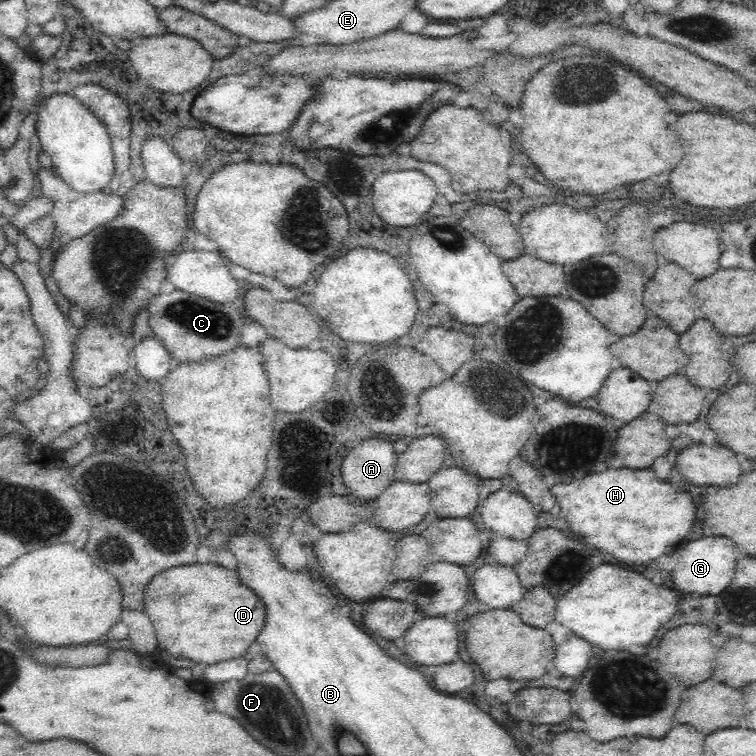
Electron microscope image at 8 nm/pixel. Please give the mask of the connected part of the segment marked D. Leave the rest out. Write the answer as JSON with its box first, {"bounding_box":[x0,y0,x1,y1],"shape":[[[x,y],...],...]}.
{"bounding_box":[143,563,266,666],"shape":[[[194,563],[158,572],[144,590],[143,611],[153,624],[159,650],[204,666],[244,656],[264,628],[266,617],[265,604],[256,592],[240,582],[238,573],[212,563]]]}

